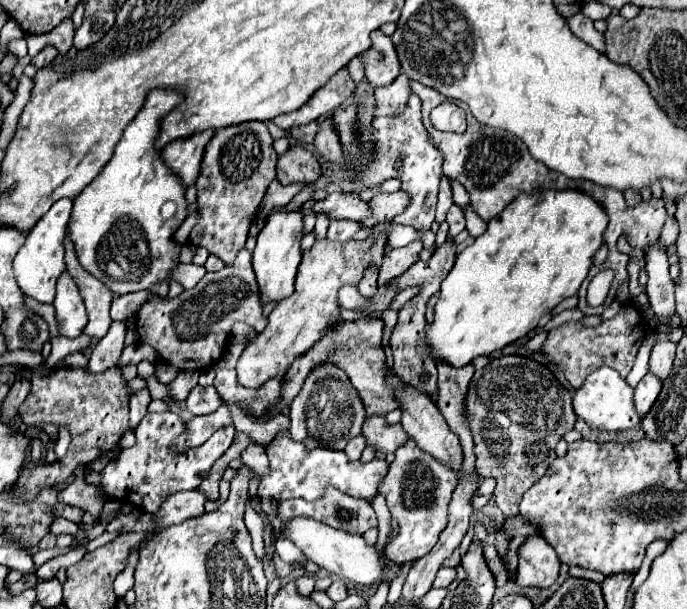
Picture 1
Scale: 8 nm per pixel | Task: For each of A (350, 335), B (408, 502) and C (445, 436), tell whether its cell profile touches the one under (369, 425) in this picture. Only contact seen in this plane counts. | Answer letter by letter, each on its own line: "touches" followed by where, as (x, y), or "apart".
A: touches (375, 414)
B: touches (401, 445)
C: touches (404, 429)

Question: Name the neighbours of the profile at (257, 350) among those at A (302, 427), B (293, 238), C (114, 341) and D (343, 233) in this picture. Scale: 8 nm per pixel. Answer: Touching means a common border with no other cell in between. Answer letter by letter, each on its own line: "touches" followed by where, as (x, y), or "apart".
A: apart
B: touches (294, 279)
C: apart
D: touches (338, 241)

